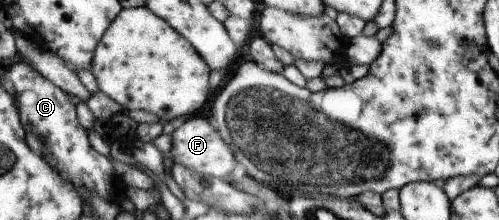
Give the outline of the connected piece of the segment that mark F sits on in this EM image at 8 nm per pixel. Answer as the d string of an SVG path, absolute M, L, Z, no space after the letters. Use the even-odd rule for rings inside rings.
M191 116L180 123L171 134L172 148L170 155L173 163L183 165L186 169L191 169L194 173L203 173L220 179L229 178L234 165L238 165L238 157L234 154L230 144L220 135L219 131L213 127L209 119L204 117Z

